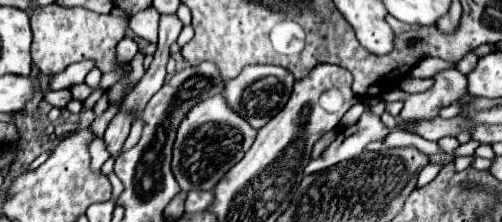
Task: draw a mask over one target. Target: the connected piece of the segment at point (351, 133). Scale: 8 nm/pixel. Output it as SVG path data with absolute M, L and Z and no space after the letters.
M366 107L366 111L362 113L362 117L352 125L352 127L346 127L342 131L342 143L332 143L318 159L310 161L306 165L306 175L308 173L316 173L316 171L322 171L322 169L328 169L340 161L350 161L350 159L356 159L364 147L372 141L382 141L386 135L390 133L390 129L380 121L378 115L374 115L370 111L370 107Z

